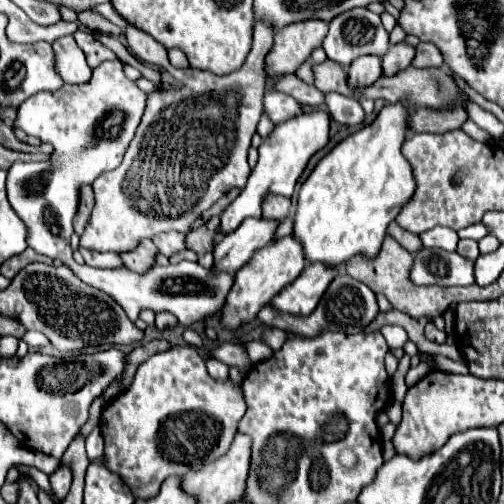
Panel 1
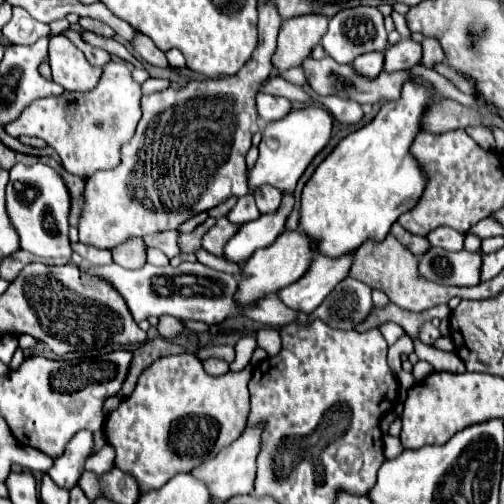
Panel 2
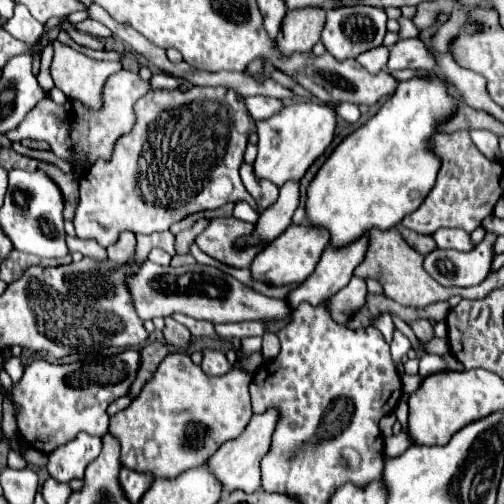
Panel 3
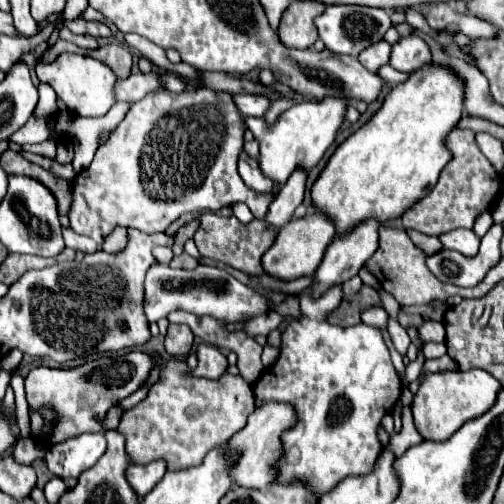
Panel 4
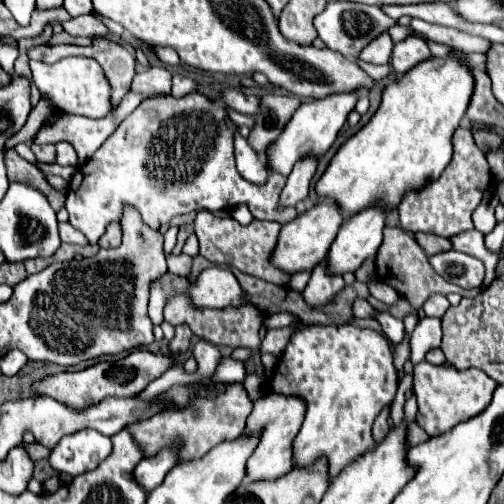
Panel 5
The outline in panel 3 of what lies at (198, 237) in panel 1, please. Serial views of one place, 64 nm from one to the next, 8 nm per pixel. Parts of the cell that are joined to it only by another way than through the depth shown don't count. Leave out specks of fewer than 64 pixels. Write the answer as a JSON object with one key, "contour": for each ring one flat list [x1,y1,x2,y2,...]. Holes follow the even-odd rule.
{"contour":[[202,218,202,220,194,222,190,228,182,230,182,232,176,236,176,254,186,254,186,252,188,252,188,246,190,246,190,244,194,242,194,238,206,228,206,224,208,224,208,220]]}

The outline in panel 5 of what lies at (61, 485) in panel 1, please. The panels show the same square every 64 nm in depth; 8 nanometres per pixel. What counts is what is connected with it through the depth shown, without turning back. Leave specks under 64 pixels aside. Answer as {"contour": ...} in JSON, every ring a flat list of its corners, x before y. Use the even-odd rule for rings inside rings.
{"contour":[[82,430,64,436,50,454,50,464,58,472,80,476,96,468,112,452,112,440,96,430]]}

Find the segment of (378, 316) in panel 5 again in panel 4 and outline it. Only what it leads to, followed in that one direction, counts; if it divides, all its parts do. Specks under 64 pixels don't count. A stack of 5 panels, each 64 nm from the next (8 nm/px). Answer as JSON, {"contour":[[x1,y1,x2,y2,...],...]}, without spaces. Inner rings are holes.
{"contour":[[388,318,388,332,392,336,392,342,396,346,396,350,404,356,406,354,406,348,410,344,410,338,406,334,406,328,402,324,398,324,394,318]]}

